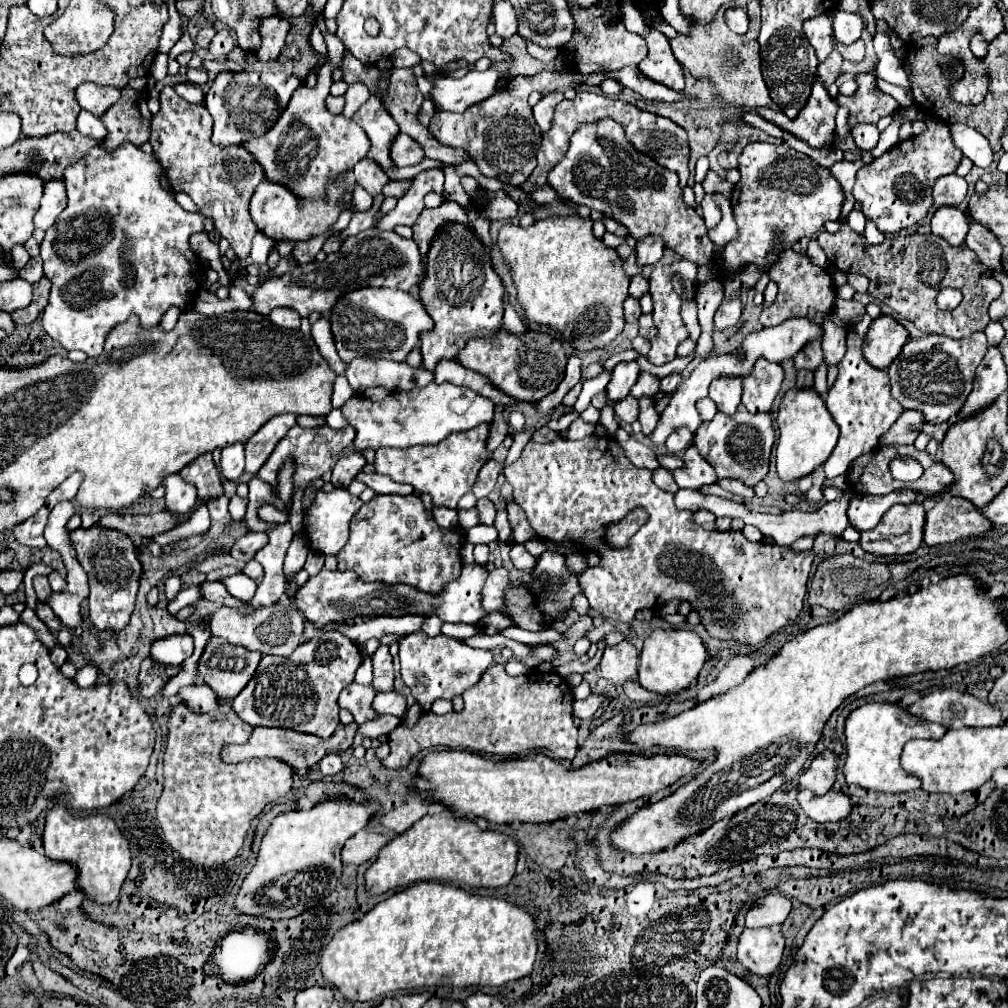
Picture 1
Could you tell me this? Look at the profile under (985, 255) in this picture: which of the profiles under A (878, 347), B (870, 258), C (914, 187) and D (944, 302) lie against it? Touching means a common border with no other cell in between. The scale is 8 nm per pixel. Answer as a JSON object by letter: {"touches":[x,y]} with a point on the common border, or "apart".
{"A":"apart","B":{"touches":[977,257]},"C":"apart","D":"apart"}

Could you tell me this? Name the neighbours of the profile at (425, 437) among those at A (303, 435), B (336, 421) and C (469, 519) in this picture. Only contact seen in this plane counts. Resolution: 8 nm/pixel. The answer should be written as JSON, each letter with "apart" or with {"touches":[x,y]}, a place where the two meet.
{"A":{"touches":[354,433]},"B":{"touches":[345,417]},"C":"apart"}

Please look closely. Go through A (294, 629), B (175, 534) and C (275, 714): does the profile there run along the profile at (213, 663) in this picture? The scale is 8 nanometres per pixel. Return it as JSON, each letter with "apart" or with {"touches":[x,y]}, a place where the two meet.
{"A":{"touches":[237,645]},"B":"apart","C":{"touches":[249,680]}}

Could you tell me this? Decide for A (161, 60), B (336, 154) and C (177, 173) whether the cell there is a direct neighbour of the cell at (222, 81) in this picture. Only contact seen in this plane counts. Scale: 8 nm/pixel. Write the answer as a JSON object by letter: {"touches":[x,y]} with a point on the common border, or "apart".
{"A":"apart","B":{"touches":[277,119]},"C":{"touches":[212,130]}}

